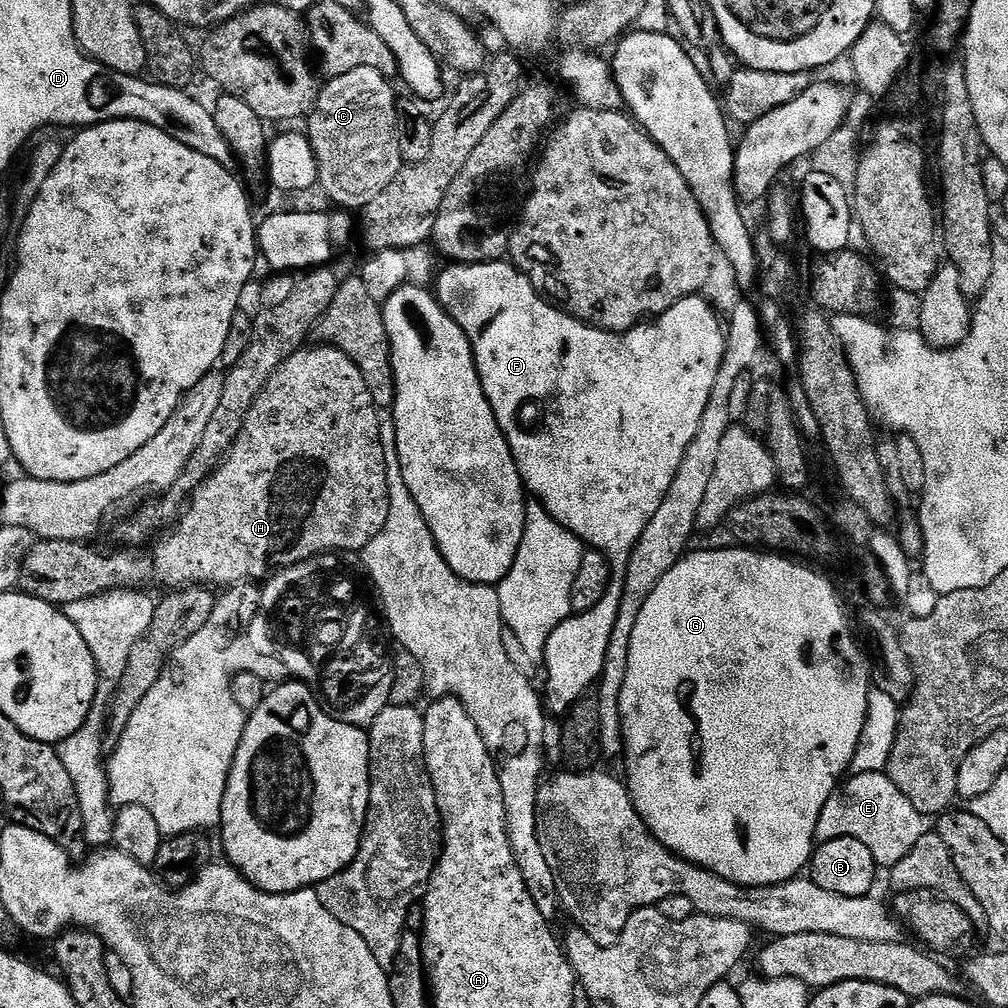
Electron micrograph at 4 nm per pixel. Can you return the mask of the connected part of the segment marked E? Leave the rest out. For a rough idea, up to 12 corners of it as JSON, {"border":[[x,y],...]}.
{"border":[[849,775],[817,841],[857,840],[873,865],[909,855],[922,817],[887,775]]}

